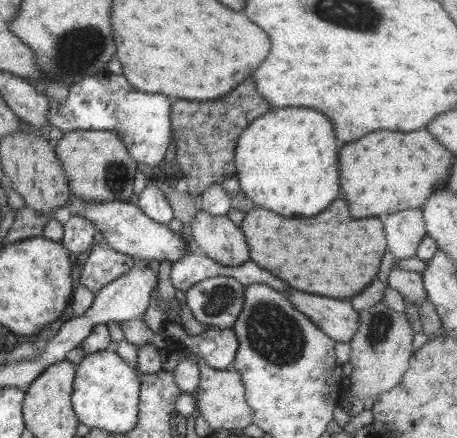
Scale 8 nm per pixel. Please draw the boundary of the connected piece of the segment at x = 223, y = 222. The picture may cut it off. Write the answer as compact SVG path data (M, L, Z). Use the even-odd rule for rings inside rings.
M197 210L190 223L194 244L222 266L238 266L249 260L243 232L226 215L210 216Z

